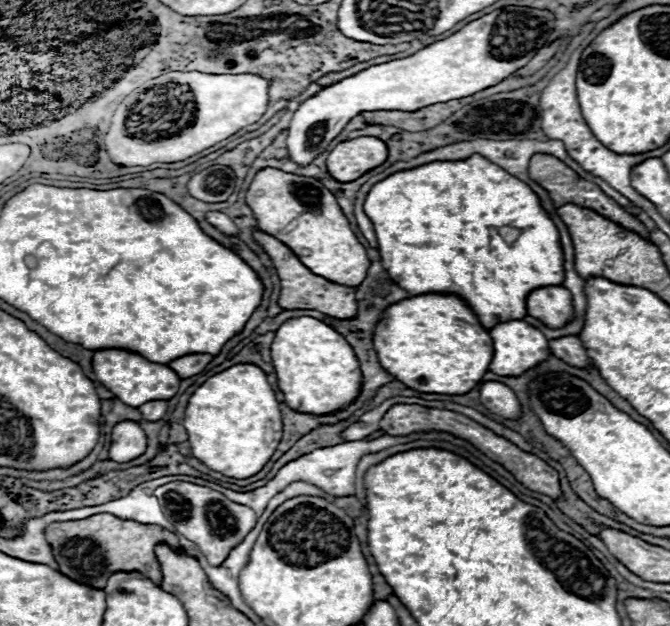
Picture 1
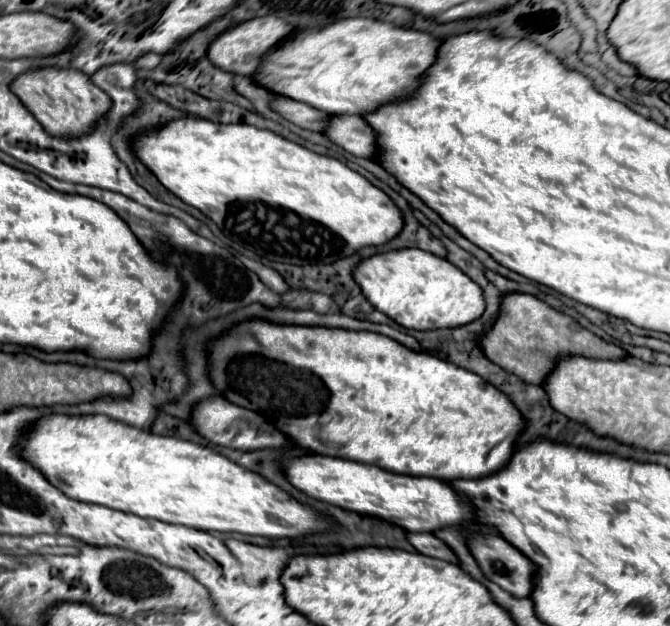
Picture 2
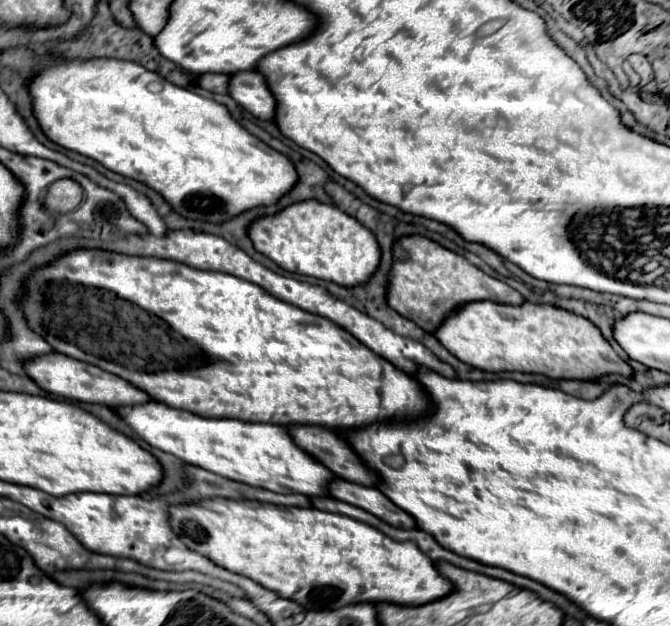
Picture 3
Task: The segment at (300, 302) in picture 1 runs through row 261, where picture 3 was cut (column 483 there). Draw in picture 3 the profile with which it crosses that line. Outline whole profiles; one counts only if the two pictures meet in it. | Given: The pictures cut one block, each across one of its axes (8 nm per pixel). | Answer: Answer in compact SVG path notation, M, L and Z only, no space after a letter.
M402 236L392 246L392 270L388 274L386 302L400 316L416 322L422 330L434 332L442 318L462 302L492 300L502 304L522 304L524 298L508 284L490 278L464 256L436 244L424 236Z

